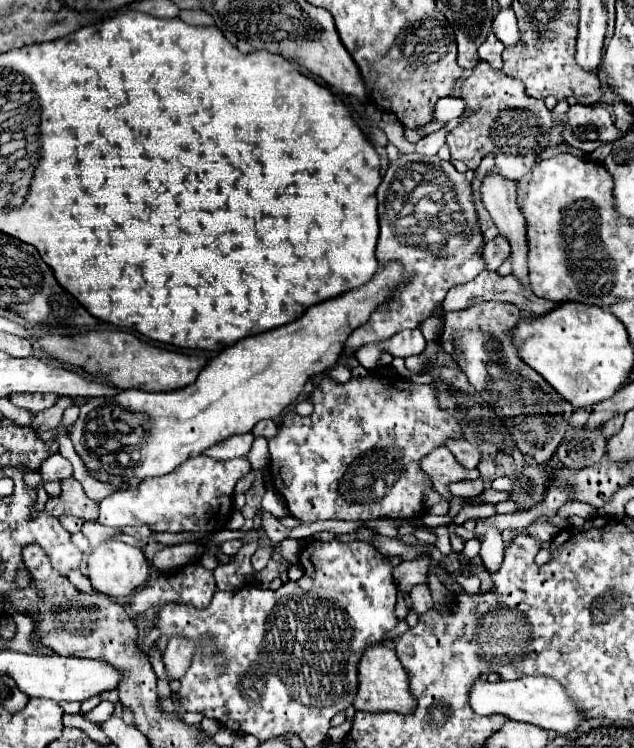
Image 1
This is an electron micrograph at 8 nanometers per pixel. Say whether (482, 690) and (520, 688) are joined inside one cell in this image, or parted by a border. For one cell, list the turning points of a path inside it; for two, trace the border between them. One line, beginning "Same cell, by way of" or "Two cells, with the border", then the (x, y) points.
Same cell, by way of (508, 700)

